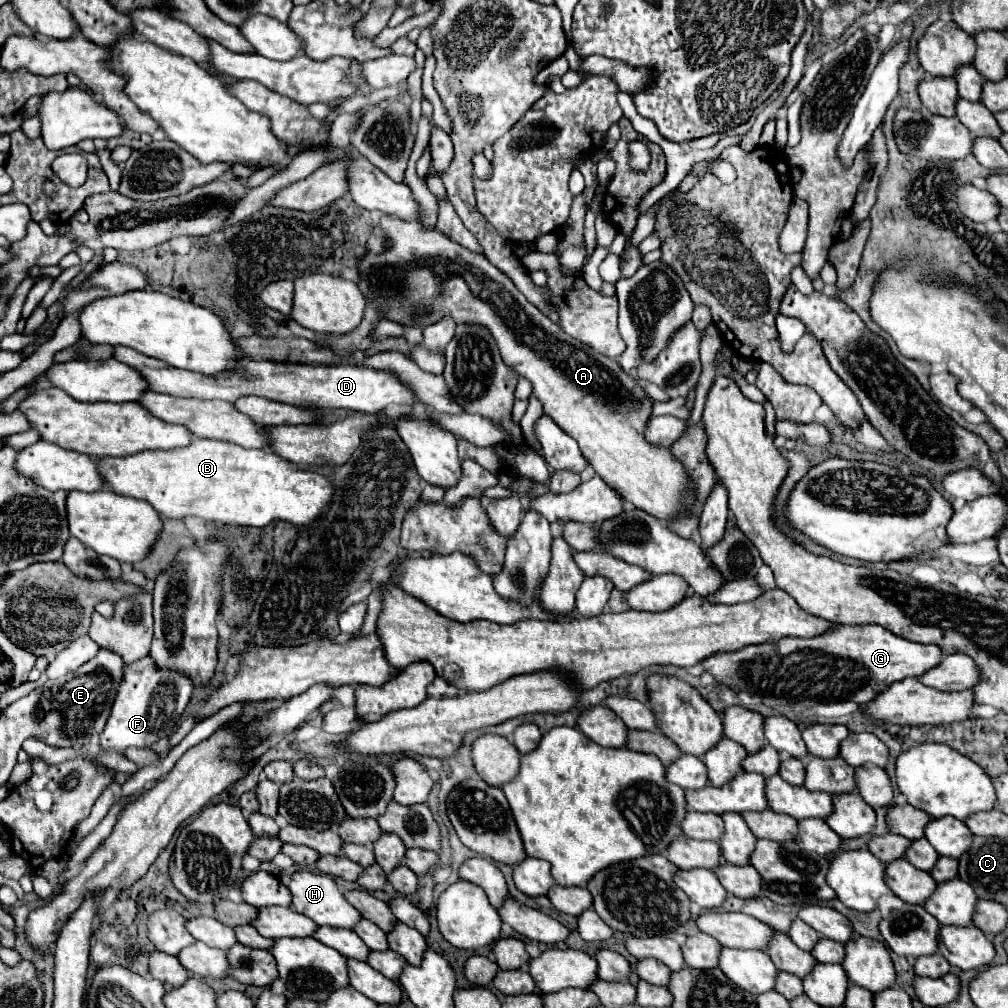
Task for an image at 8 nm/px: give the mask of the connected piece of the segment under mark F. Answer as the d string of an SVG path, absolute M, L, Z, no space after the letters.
M152 656L144 660L136 660L126 664L122 684L118 688L116 700L110 710L110 718L106 722L104 732L100 734L100 746L104 750L124 752L130 746L150 748L160 738L168 738L174 734L176 722L180 720L190 696L194 682L180 672L172 672L168 668L156 668Z

